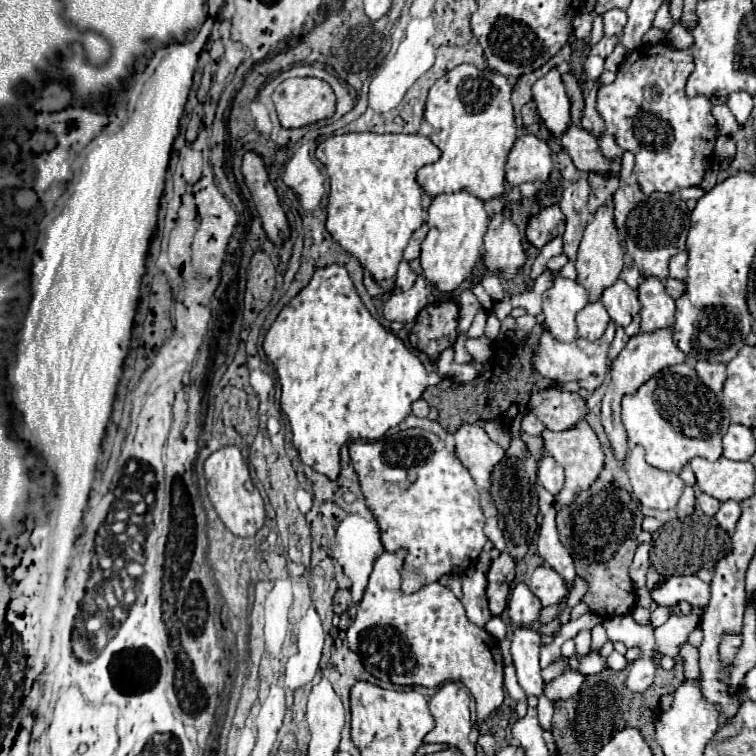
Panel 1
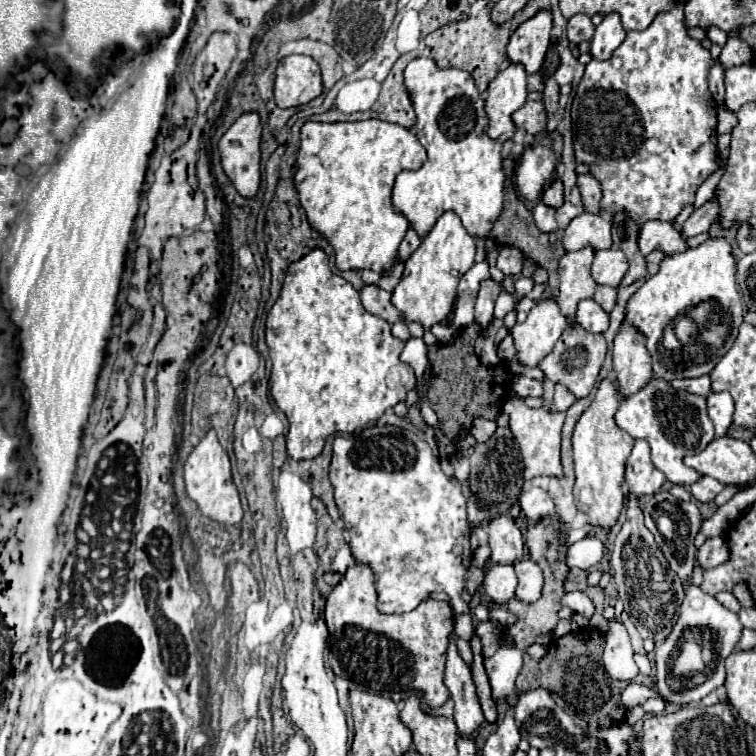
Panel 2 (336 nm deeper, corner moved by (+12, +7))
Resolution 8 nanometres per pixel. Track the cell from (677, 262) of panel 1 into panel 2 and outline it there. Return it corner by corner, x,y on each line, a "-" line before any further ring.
646,221
646,223
642,223
640,233
638,233
638,247
640,247
642,255
652,253
654,249
662,249
668,255
682,253
684,249
688,249
680,231
666,221

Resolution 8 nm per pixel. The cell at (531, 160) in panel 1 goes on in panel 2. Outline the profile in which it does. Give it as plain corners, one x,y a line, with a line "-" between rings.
510,63
502,69
488,85
486,113
488,113
488,135
498,141
512,139
516,127
512,113
526,103
526,69
520,63

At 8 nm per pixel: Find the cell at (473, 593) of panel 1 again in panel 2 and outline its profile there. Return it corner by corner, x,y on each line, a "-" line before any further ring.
456,635
450,637
444,685
448,687
450,697
454,699
454,721
458,727
458,735
468,737
482,725
484,715
482,715
482,707
474,689
470,667
456,653
454,639

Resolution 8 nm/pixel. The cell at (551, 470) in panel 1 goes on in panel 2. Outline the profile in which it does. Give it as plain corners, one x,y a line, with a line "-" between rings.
532,487
532,489
524,491
518,501
520,501
522,513
532,523
536,523
536,521
552,515
552,511
554,511
554,503
548,501
548,493
542,491
542,489
538,489
538,487

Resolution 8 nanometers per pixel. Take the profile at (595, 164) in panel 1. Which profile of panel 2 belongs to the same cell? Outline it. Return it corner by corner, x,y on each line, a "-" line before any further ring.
526,101
516,113
512,113
516,127
524,127
530,135
538,135
546,127
546,111
542,101

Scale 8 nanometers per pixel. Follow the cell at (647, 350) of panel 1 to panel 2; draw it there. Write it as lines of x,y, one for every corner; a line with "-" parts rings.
604,379
598,387
598,393
592,401
592,405
582,413
582,417
576,423
574,435
572,435
572,447
574,447
574,499
578,511
586,513
592,527
600,527
604,531
610,531
618,515
624,507
624,493
622,493
622,481
624,481
624,465
632,451
634,439
624,433
614,421
614,413
618,409
618,387
614,379

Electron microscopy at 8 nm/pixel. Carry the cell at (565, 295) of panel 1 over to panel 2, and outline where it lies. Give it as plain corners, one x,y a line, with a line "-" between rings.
544,299
540,301
526,317
524,323
516,323
510,331
512,339
514,339
514,349
516,349
516,355
514,359
524,365
524,367
536,367
554,347
554,343
558,341
558,337
562,335
564,327
566,327
566,317
560,313
558,305
552,301
552,299

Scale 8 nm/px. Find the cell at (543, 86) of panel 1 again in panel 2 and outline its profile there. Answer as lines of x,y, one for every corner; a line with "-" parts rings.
540,9
534,17
524,21
508,41
508,57
514,63
522,63
528,73
536,73
542,67
546,49
550,45
552,13

